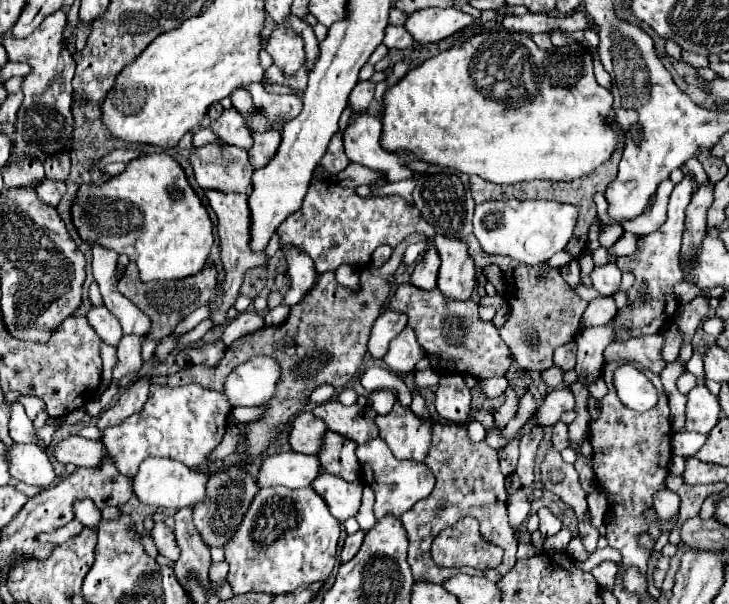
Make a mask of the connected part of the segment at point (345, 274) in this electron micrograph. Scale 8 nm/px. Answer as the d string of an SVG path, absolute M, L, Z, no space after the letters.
M340 266L338 270L336 270L336 278L340 280L340 284L346 284L348 288L358 288L358 276L354 274L354 268L352 266Z

